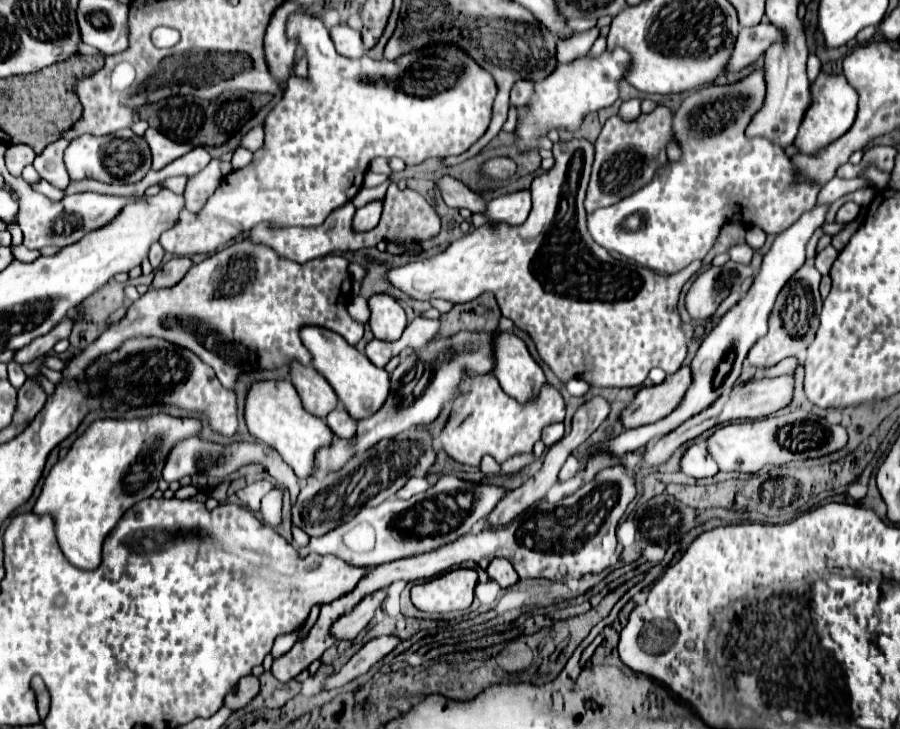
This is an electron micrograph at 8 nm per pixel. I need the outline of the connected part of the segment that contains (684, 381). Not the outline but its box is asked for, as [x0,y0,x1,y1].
[622,366,692,428]

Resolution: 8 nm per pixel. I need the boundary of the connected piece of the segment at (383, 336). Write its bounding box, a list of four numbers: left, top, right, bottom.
[370,294,408,342]

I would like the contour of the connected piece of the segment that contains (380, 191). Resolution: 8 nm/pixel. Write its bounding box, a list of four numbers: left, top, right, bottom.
[351,179,391,208]

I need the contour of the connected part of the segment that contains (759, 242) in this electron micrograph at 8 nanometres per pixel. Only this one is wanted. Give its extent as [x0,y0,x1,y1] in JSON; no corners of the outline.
[748,226,766,249]

